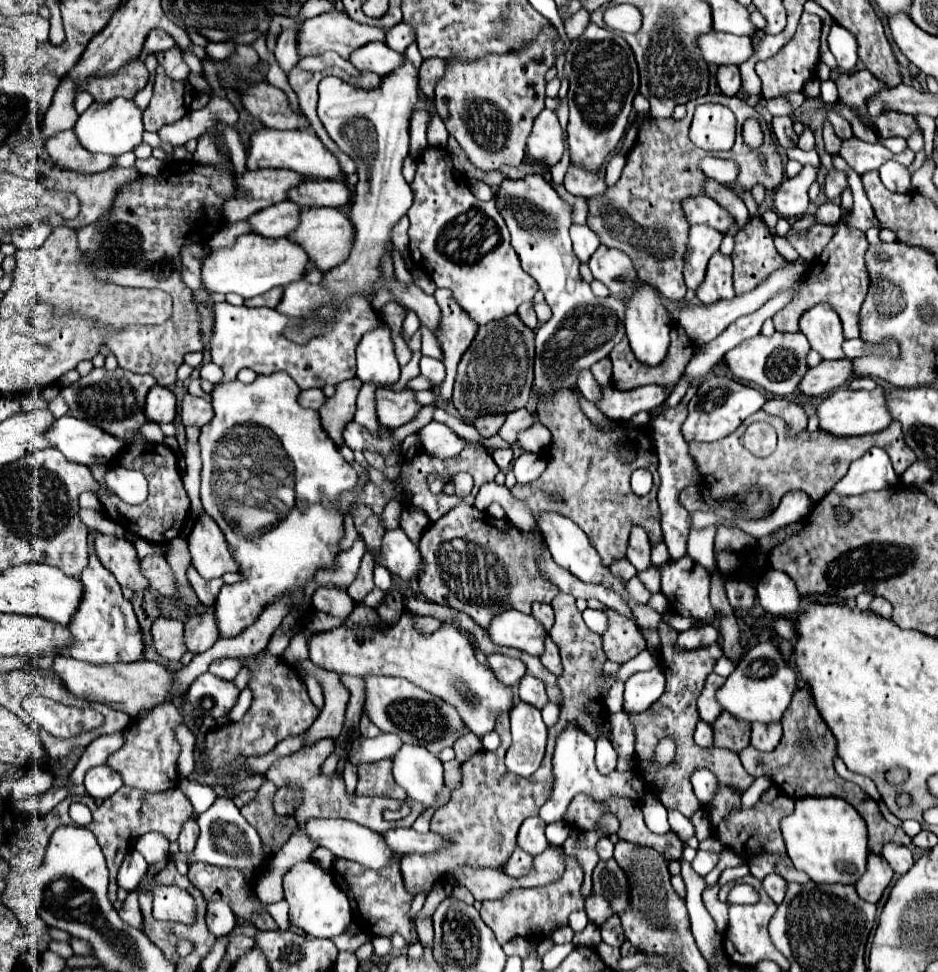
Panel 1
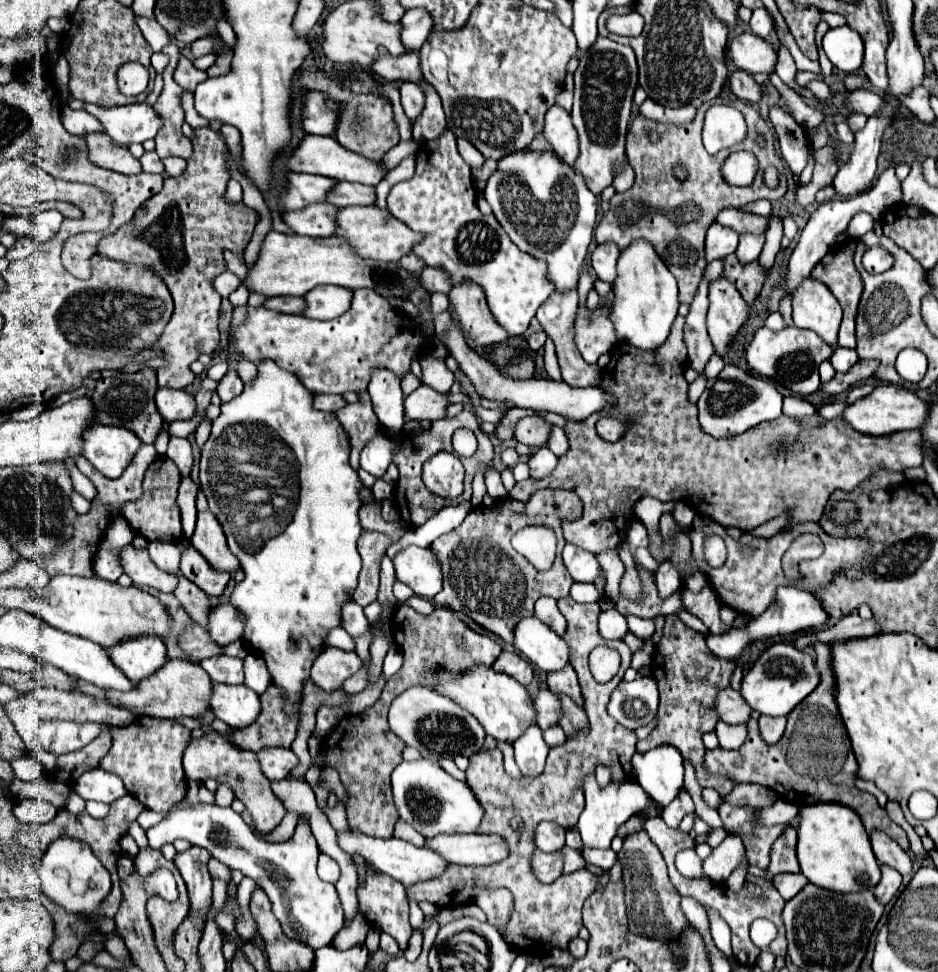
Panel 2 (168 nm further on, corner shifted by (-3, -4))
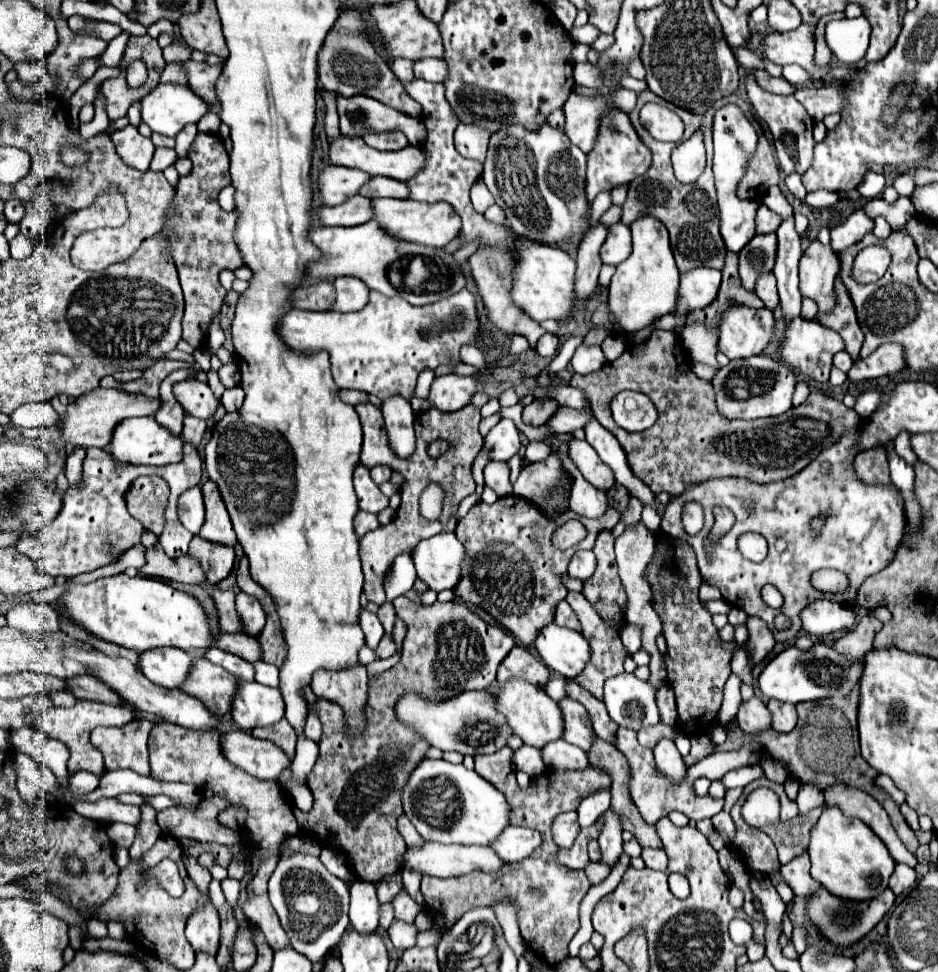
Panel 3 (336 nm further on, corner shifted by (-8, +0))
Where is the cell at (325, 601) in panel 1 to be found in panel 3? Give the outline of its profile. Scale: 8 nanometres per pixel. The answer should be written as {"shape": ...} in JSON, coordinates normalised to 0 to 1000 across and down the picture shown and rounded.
{"shape":[[[391,627],[385,629],[385,647],[389,651],[389,659],[391,659],[391,666],[393,668],[402,668],[406,655],[408,655],[408,643],[406,639],[402,637],[400,631],[393,631]]]}

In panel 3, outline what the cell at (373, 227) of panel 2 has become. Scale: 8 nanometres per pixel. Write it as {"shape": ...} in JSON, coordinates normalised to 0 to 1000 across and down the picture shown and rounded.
{"shape":[[[398,205],[398,215],[400,215],[398,225],[402,229],[406,229],[417,242],[438,250],[474,254],[491,238],[491,223],[479,209],[449,209],[440,205]]]}

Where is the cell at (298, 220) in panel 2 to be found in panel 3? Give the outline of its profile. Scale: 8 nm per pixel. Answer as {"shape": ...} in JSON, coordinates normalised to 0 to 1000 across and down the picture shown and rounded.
{"shape":[[[378,201],[366,211],[344,213],[340,217],[340,223],[342,223],[342,229],[349,234],[385,231],[385,229],[391,229],[398,225],[398,207],[393,203]]]}

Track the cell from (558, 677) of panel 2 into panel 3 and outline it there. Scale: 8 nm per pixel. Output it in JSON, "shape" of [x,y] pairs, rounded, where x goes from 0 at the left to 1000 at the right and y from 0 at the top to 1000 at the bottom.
{"shape":[[[607,699],[607,703],[604,703],[604,713],[609,719],[624,725],[624,729],[628,731],[628,736],[632,740],[632,750],[634,750],[636,758],[656,766],[656,754],[658,754],[660,746],[647,736],[647,729],[643,727],[643,723],[639,719],[634,719],[628,711],[622,711],[622,707],[617,707],[611,699]]]}

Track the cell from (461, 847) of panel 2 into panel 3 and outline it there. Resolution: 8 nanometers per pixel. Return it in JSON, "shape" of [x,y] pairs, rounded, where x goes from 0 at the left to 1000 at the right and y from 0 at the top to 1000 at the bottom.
{"shape":[[[547,849],[541,851],[536,855],[536,859],[532,859],[532,863],[528,867],[523,867],[528,878],[534,880],[541,888],[558,886],[575,869],[577,869],[575,855],[564,853],[564,851],[547,851]]]}

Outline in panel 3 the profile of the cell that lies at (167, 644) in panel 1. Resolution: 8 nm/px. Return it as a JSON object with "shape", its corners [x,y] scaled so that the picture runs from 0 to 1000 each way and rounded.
{"shape":[[[238,651],[238,653],[233,653],[229,664],[242,672],[251,672],[253,676],[257,676],[265,682],[278,680],[278,664],[276,664],[274,655],[268,655],[263,651],[251,651],[251,653]]]}

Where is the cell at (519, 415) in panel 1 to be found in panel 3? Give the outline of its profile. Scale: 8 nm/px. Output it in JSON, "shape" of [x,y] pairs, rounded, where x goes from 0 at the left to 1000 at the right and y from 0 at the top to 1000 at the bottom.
{"shape":[[[598,419],[592,425],[592,431],[587,431],[587,435],[583,435],[587,441],[592,441],[592,445],[598,448],[609,448],[613,441],[622,441],[626,437],[626,433],[632,431],[632,423],[624,421],[624,423],[615,423],[609,419]]]}

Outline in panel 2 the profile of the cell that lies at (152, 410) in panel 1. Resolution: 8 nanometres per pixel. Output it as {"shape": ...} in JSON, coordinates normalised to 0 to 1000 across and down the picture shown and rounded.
{"shape":[[[171,400],[166,404],[166,419],[177,435],[207,429],[207,408],[198,402]]]}

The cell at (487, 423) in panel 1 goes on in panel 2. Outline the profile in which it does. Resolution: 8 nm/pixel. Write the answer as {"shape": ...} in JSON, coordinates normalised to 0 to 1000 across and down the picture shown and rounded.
{"shape":[[[554,419],[544,421],[544,423],[533,431],[533,435],[529,437],[529,441],[527,441],[527,450],[533,452],[533,454],[542,454],[542,452],[546,452],[548,435],[552,435],[552,431],[557,431],[557,429],[561,429],[561,427],[569,427],[569,423],[567,423],[567,421],[554,421]]]}

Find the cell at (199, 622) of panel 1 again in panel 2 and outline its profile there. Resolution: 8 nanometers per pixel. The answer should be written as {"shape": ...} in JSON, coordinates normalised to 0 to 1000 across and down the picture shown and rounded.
{"shape":[[[237,620],[222,633],[222,653],[230,664],[239,666],[247,659],[258,657],[258,633],[245,624],[245,620]]]}

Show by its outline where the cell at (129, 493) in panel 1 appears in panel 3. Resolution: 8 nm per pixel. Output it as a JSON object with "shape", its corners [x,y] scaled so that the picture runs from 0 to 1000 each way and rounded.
{"shape":[[[199,456],[197,470],[191,478],[178,478],[178,480],[157,480],[157,478],[138,478],[138,476],[125,476],[118,472],[118,468],[112,462],[97,460],[93,462],[93,470],[88,474],[88,497],[80,503],[74,501],[67,509],[67,522],[61,528],[61,532],[48,540],[42,548],[22,552],[16,561],[16,565],[25,571],[29,571],[33,577],[37,577],[48,590],[61,594],[80,594],[86,590],[97,590],[106,583],[120,581],[125,575],[140,565],[142,561],[149,559],[151,540],[135,528],[133,522],[133,507],[140,499],[140,495],[148,489],[170,489],[174,491],[180,501],[180,520],[176,526],[176,546],[170,552],[172,563],[180,573],[191,573],[199,569],[201,557],[206,550],[193,540],[189,534],[189,513],[195,505],[201,501],[212,499],[214,495],[214,470],[208,460]]]}

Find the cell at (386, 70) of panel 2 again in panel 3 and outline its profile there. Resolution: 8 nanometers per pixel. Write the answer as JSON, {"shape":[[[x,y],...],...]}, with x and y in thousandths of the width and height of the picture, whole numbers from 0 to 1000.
{"shape":[[[472,61],[442,63],[442,79],[462,85],[472,85],[477,81],[477,65]]]}

